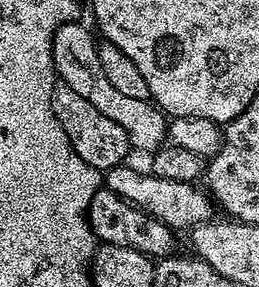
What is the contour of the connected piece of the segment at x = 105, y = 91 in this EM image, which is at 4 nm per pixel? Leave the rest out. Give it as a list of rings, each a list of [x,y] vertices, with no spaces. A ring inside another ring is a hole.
[[[81,22],[64,24],[57,28],[57,33],[53,36],[53,70],[56,79],[71,86],[75,94],[87,98],[87,102],[91,102],[95,110],[107,114],[111,122],[119,122],[119,126],[127,130],[127,138],[136,151],[138,148],[146,154],[156,152],[167,140],[165,113],[149,100],[126,98],[124,94],[119,94],[119,90],[115,90],[115,86],[111,86],[111,82],[107,82],[107,74],[103,74],[103,66],[99,63],[98,41],[93,40],[94,33],[90,32],[81,25]]]

